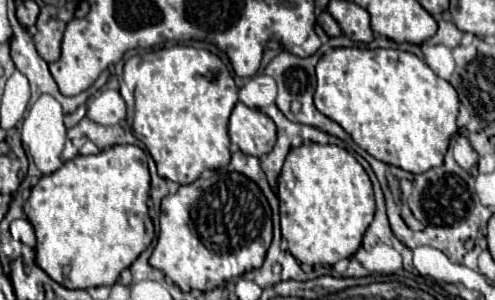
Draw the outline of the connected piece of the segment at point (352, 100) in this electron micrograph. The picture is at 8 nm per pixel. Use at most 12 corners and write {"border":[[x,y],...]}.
{"border":[[340,47],[318,111],[374,159],[442,165],[458,93],[424,59]]}

